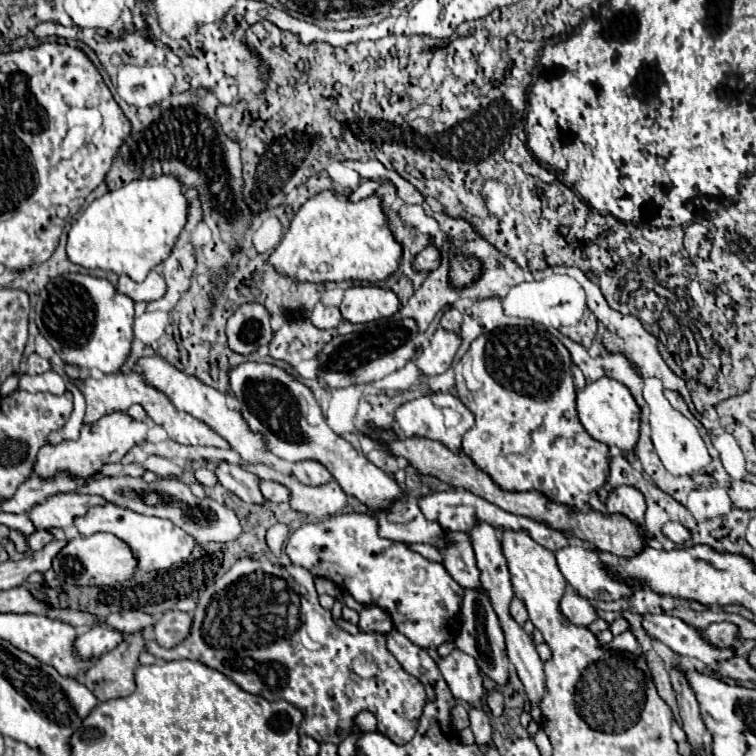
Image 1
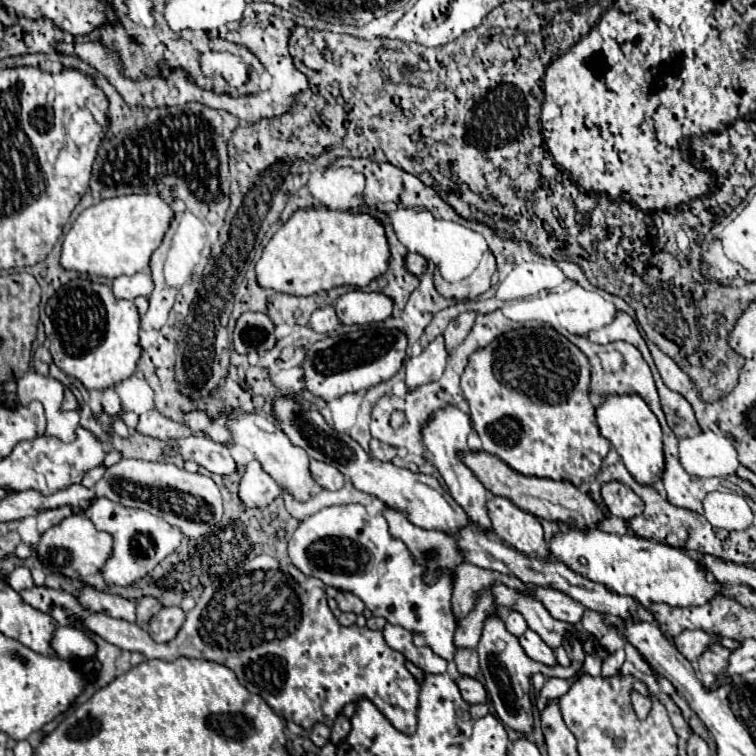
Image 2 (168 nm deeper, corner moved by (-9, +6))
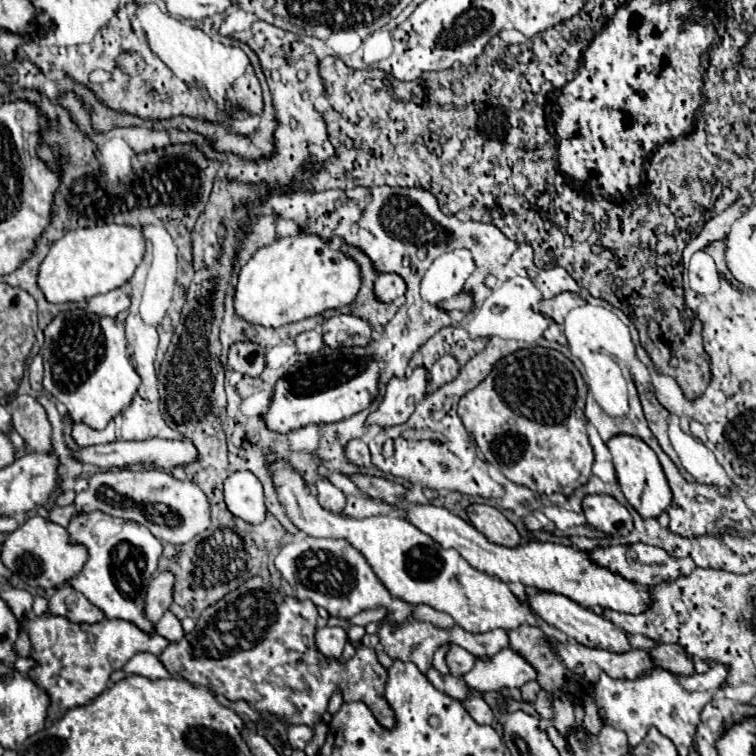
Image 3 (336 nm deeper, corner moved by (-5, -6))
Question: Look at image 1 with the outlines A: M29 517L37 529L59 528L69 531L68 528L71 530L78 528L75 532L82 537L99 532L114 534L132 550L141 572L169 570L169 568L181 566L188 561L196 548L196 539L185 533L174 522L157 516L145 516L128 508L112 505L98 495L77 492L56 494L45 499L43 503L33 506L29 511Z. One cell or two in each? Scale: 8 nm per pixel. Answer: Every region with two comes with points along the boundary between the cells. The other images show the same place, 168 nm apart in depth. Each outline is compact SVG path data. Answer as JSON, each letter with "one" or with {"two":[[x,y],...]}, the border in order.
{"A":{"two":[[108,503],[92,505],[72,522],[74,527]]}}

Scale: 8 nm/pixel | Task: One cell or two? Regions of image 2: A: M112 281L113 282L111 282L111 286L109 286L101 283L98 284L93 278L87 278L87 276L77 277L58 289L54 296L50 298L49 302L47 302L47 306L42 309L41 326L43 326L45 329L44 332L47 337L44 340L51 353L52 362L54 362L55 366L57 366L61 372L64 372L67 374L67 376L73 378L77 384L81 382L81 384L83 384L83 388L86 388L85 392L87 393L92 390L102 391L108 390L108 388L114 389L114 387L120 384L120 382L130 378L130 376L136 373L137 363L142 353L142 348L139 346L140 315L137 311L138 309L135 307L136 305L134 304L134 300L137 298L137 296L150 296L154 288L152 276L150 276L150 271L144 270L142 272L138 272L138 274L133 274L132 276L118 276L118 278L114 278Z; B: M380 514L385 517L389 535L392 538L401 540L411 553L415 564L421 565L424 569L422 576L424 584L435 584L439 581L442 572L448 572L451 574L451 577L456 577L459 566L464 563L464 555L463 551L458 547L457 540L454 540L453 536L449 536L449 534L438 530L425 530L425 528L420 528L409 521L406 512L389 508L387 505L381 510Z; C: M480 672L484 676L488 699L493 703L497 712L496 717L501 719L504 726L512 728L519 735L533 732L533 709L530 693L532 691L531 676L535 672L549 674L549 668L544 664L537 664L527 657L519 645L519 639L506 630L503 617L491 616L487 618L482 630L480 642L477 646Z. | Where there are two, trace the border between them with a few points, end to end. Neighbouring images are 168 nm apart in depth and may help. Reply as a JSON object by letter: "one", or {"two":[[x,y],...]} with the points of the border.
{"A":{"two":[[110,286],[110,290],[118,298],[133,301]]},"B":"one","C":"one"}

